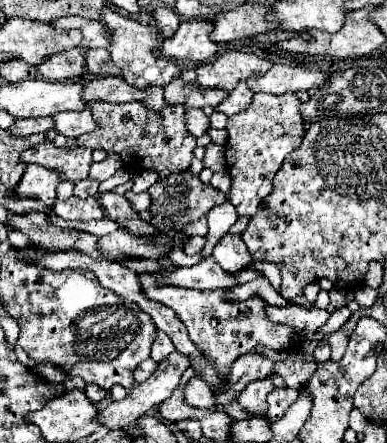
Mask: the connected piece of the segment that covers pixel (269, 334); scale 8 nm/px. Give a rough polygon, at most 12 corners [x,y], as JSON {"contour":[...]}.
{"contour":[[159,286],[147,298],[175,310],[201,354],[227,374],[257,344],[298,349],[301,336],[271,324],[261,296]]}

